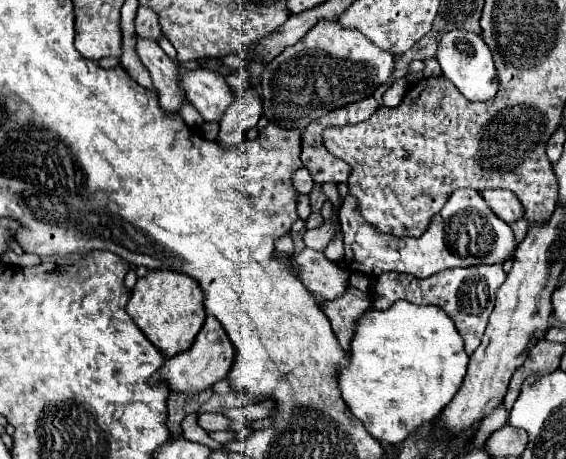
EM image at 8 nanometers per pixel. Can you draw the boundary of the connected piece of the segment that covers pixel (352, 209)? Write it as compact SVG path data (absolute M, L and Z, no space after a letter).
M458 189L452 191L448 195L446 205L442 207L442 211L438 211L438 215L434 215L434 219L430 221L430 227L422 233L422 237L394 237L394 235L386 235L380 233L376 229L372 229L366 221L360 221L362 217L356 215L358 213L358 199L354 199L352 195L348 195L340 207L340 227L342 227L342 235L344 235L344 267L350 271L358 271L370 277L378 277L386 271L382 269L412 269L412 271L404 271L410 273L418 279L426 279L438 271L444 271L448 267L472 267L472 265L482 265L482 263L502 263L504 259L508 259L508 255L514 251L514 235L508 223L504 223L502 219L498 219L490 207L486 205L486 201L482 199L482 195L474 189Z

